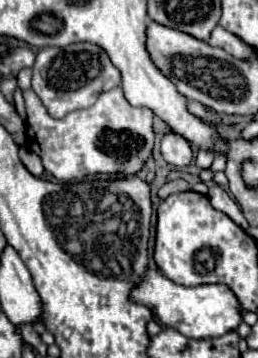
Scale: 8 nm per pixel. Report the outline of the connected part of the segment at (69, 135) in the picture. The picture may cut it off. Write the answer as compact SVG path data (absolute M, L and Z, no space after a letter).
M32 88L24 90L26 102L26 146L34 150L44 164L44 170L52 174L60 182L82 182L84 176L90 174L110 174L110 176L134 176L138 174L154 150L154 128L152 128L152 112L146 108L134 108L126 102L120 88L102 92L98 102L84 110L74 110L64 118L56 120L48 114L42 106L40 98L34 94Z

